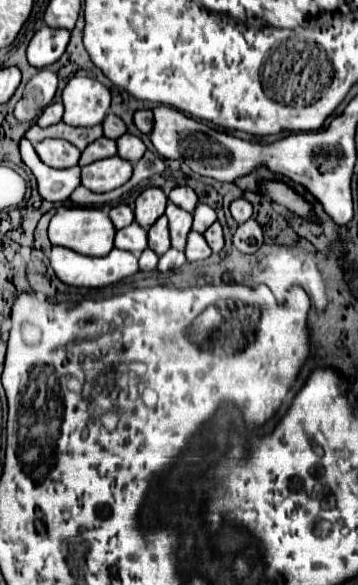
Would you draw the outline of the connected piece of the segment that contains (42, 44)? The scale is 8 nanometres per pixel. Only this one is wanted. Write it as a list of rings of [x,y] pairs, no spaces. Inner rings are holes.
[[[43,26],[37,30],[37,34],[31,38],[27,46],[27,62],[33,68],[47,68],[55,64],[69,42],[69,30],[55,30],[49,26]]]

